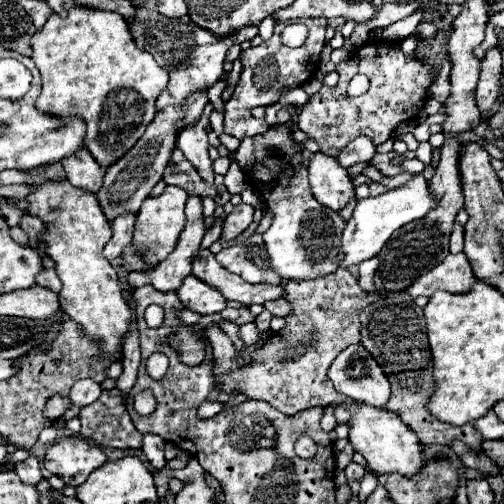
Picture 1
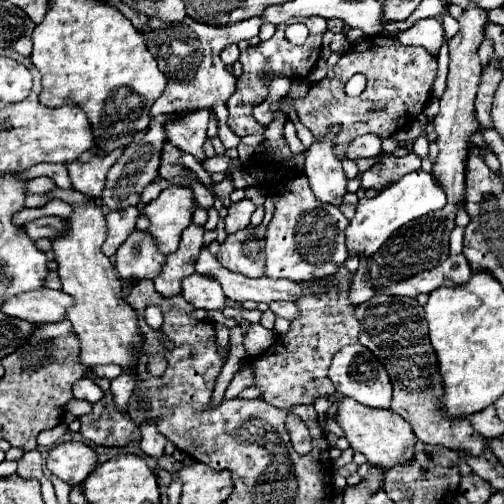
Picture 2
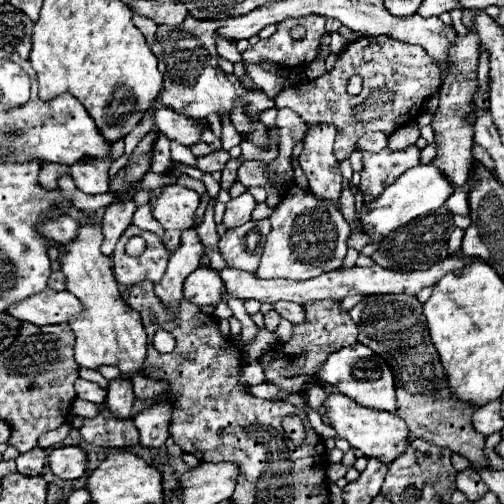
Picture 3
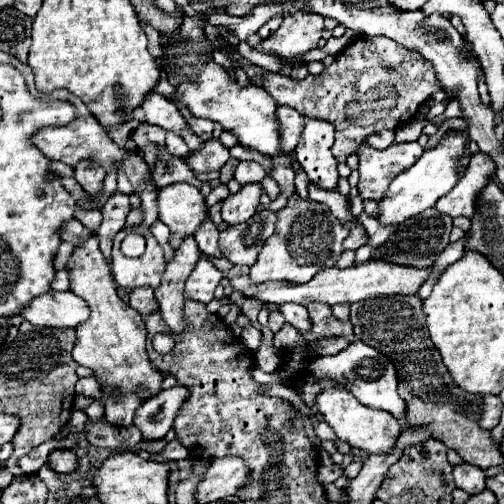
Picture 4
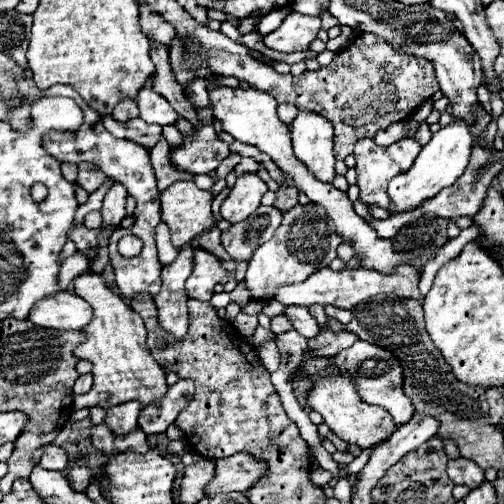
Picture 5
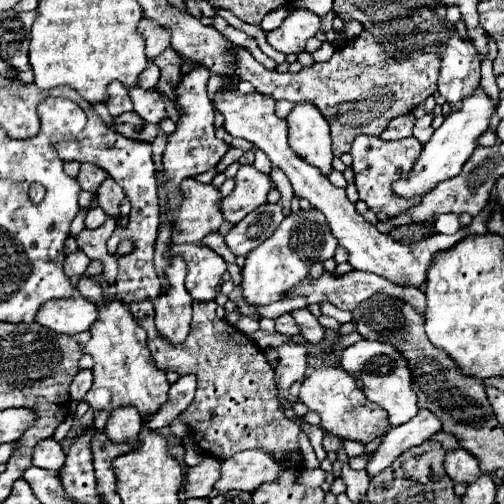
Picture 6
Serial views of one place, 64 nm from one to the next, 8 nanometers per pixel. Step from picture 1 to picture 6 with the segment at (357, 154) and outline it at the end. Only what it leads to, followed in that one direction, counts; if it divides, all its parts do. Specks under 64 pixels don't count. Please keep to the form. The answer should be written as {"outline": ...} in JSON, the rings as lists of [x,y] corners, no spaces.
{"outline":[[[410,112],[408,116],[396,116],[396,120],[392,120],[388,124],[388,128],[380,134],[382,140],[400,140],[400,138],[408,138],[412,136],[412,130],[414,130],[414,114]]]}

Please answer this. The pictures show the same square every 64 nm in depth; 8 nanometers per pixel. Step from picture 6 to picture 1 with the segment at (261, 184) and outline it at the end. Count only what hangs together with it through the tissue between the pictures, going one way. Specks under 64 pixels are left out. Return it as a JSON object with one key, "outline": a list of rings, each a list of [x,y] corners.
{"outline":[[[240,202],[238,206],[234,206],[234,210],[226,216],[224,220],[224,228],[222,228],[222,236],[226,240],[234,240],[238,234],[242,234],[250,222],[252,222],[252,214],[254,214],[254,208],[250,204],[244,204]]]}

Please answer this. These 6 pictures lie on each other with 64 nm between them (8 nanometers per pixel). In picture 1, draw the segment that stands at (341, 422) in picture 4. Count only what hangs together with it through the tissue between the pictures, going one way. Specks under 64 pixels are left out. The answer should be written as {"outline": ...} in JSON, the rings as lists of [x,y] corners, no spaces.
{"outline":[[[350,402],[346,410],[350,412],[350,418],[346,422],[350,426],[348,442],[356,452],[360,452],[366,458],[368,468],[372,472],[376,474],[400,472],[402,476],[414,476],[416,472],[420,472],[424,460],[420,454],[418,436],[394,412],[388,412],[384,408],[364,406],[360,402]]]}

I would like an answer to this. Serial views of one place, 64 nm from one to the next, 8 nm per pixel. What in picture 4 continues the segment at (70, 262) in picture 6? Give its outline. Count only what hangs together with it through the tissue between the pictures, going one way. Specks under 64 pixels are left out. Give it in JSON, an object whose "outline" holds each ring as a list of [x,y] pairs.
{"outline":[[[68,268],[56,272],[56,276],[52,280],[52,288],[54,290],[68,290],[70,288],[70,270]]]}

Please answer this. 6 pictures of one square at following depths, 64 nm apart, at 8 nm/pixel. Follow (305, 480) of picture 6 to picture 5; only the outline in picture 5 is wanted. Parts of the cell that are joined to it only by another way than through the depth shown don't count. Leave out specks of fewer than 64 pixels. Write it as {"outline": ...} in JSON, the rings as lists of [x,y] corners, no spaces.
{"outline":[[[318,466],[318,468],[314,468],[314,470],[310,472],[310,478],[312,478],[312,484],[314,484],[314,486],[326,486],[326,484],[330,482],[332,474],[326,472],[326,470],[322,470],[322,468]]]}

